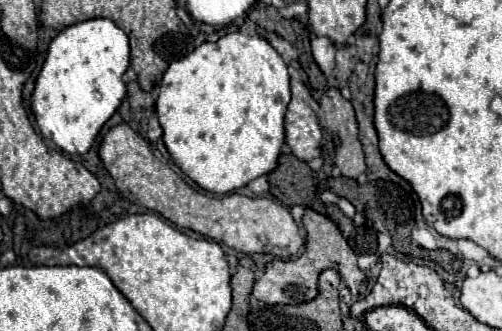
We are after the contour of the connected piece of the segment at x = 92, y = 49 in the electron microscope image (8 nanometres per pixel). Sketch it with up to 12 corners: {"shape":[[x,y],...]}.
{"shape":[[85,20],[49,44],[41,136],[85,154],[125,98],[127,34]]}

